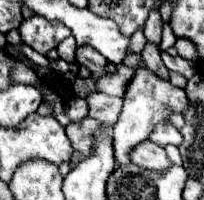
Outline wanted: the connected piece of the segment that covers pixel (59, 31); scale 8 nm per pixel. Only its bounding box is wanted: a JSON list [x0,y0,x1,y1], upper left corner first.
[20,16,70,54]

